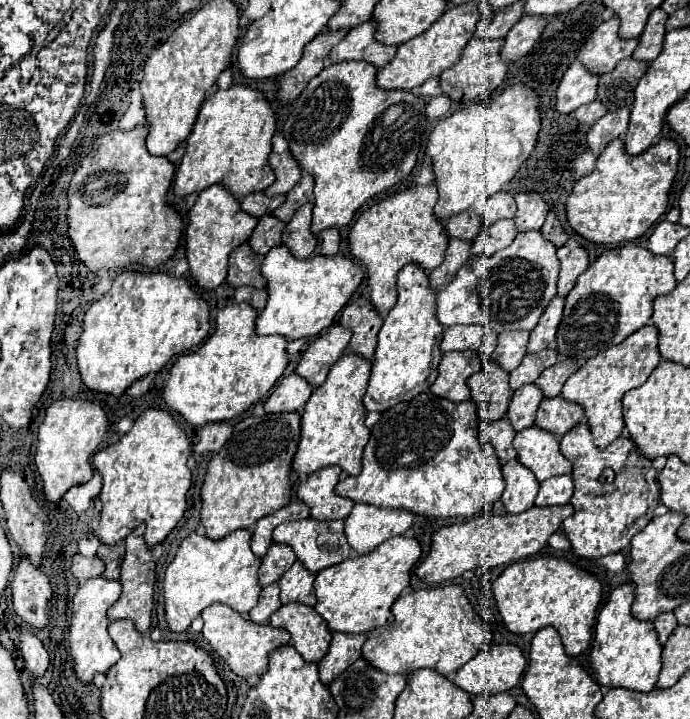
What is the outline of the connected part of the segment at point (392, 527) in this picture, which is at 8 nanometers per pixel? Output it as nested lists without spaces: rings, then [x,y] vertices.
[[[357,503],[351,515],[345,519],[345,537],[355,553],[367,555],[383,541],[395,535],[403,535],[411,527],[411,523],[413,523],[413,515],[407,515],[407,511],[379,511],[379,507],[363,507],[361,503]]]

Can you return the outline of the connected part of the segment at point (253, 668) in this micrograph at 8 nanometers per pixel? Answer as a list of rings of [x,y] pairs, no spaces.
[[[211,605],[203,611],[203,637],[211,645],[211,649],[227,661],[231,671],[235,675],[247,679],[253,675],[263,675],[267,671],[269,663],[269,653],[275,651],[281,645],[289,643],[289,635],[283,629],[275,629],[271,625],[255,625],[251,621],[243,621],[243,617],[237,611],[231,611],[227,605]]]

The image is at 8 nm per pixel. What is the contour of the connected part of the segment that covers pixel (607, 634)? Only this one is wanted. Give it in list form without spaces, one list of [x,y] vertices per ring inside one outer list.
[[[631,583],[617,587],[599,611],[595,623],[595,637],[589,653],[589,667],[593,669],[591,677],[601,687],[623,687],[629,691],[647,693],[657,685],[657,677],[661,671],[661,645],[657,641],[653,623],[637,621],[631,615],[633,591],[635,587],[631,587]]]

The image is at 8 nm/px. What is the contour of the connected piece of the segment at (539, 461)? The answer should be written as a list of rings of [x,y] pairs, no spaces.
[[[539,427],[519,431],[513,439],[513,447],[517,451],[517,461],[531,469],[539,483],[555,475],[571,473],[571,463],[563,459],[555,435]]]

